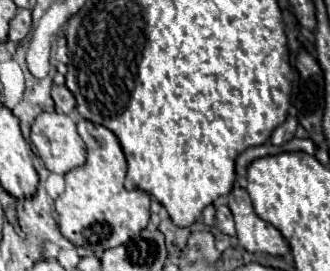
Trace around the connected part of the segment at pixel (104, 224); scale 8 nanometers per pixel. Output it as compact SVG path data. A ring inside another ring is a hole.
M80 119L78 133L88 145L88 159L84 165L74 167L66 173L66 189L54 201L54 211L58 215L58 227L62 235L76 247L92 249L92 245L102 245L102 249L124 245L132 235L140 233L150 219L150 195L144 191L126 191L124 173L126 159L116 135L92 121Z

